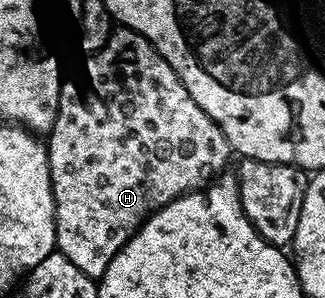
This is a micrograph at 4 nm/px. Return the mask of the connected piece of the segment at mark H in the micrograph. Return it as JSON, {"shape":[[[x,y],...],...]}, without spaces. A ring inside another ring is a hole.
{"shape":[[[131,30],[113,31],[104,47],[99,52],[91,53],[85,60],[88,61],[69,80],[67,77],[60,85],[58,114],[52,131],[46,136],[46,163],[52,175],[52,197],[56,203],[56,247],[65,258],[74,262],[74,266],[78,266],[78,270],[82,270],[87,276],[99,278],[104,275],[104,271],[110,266],[118,250],[122,250],[125,242],[139,230],[141,224],[153,212],[165,208],[170,201],[177,200],[179,196],[203,188],[205,184],[212,183],[221,175],[227,169],[224,167],[228,164],[230,149],[222,130],[200,109],[198,102],[190,98],[186,86],[180,80],[180,75],[160,57],[154,45],[145,36],[140,36]]]}

